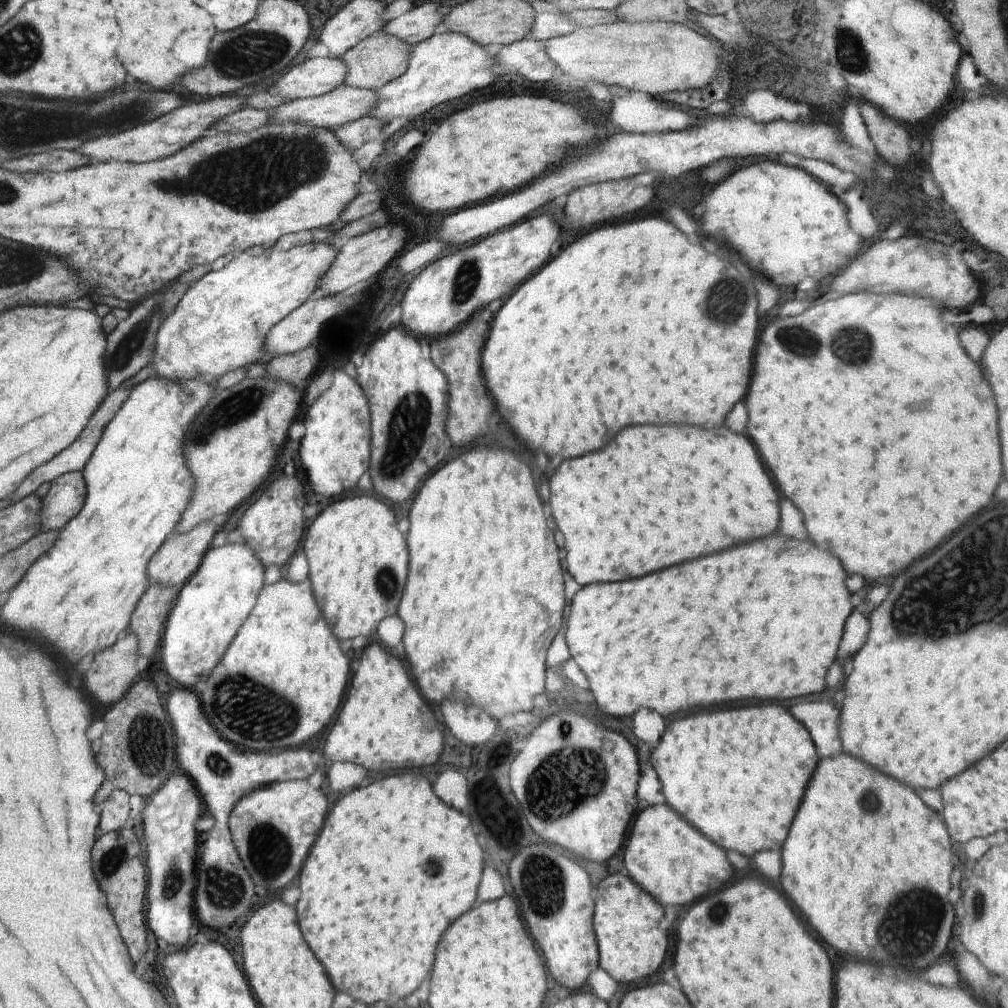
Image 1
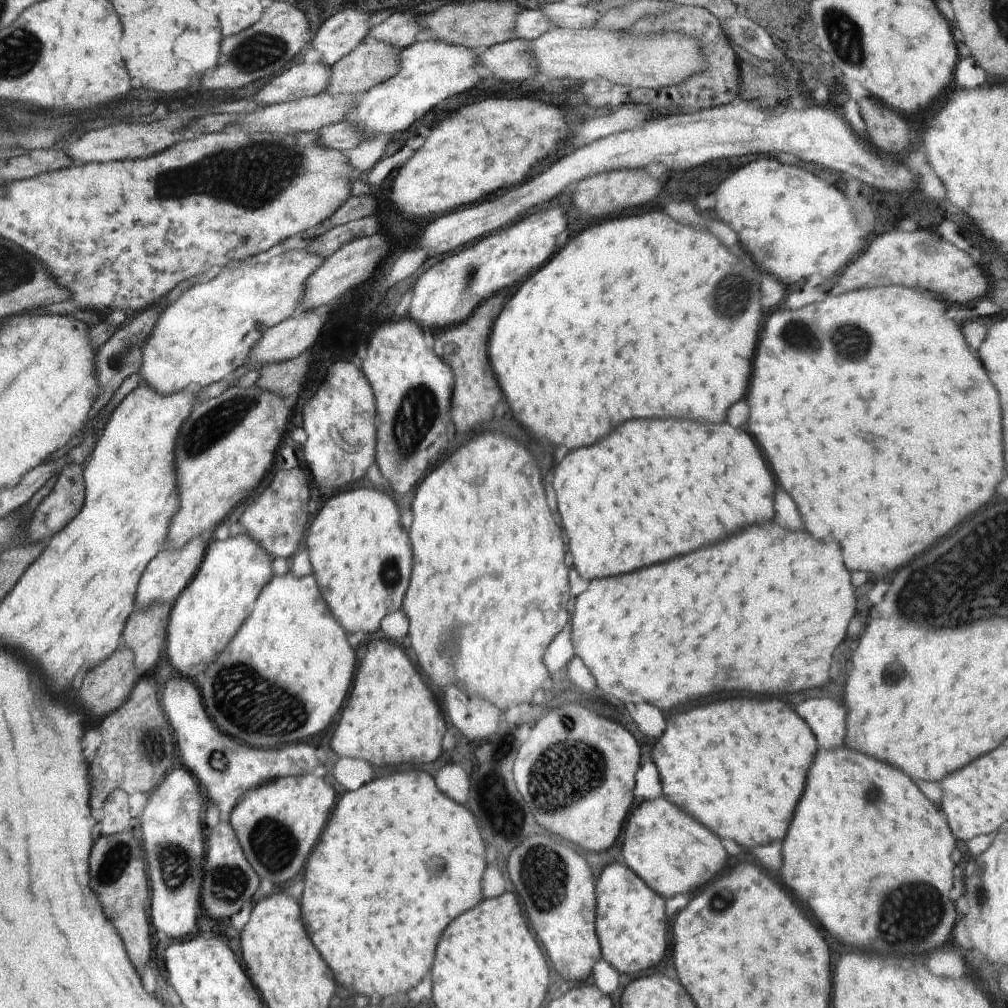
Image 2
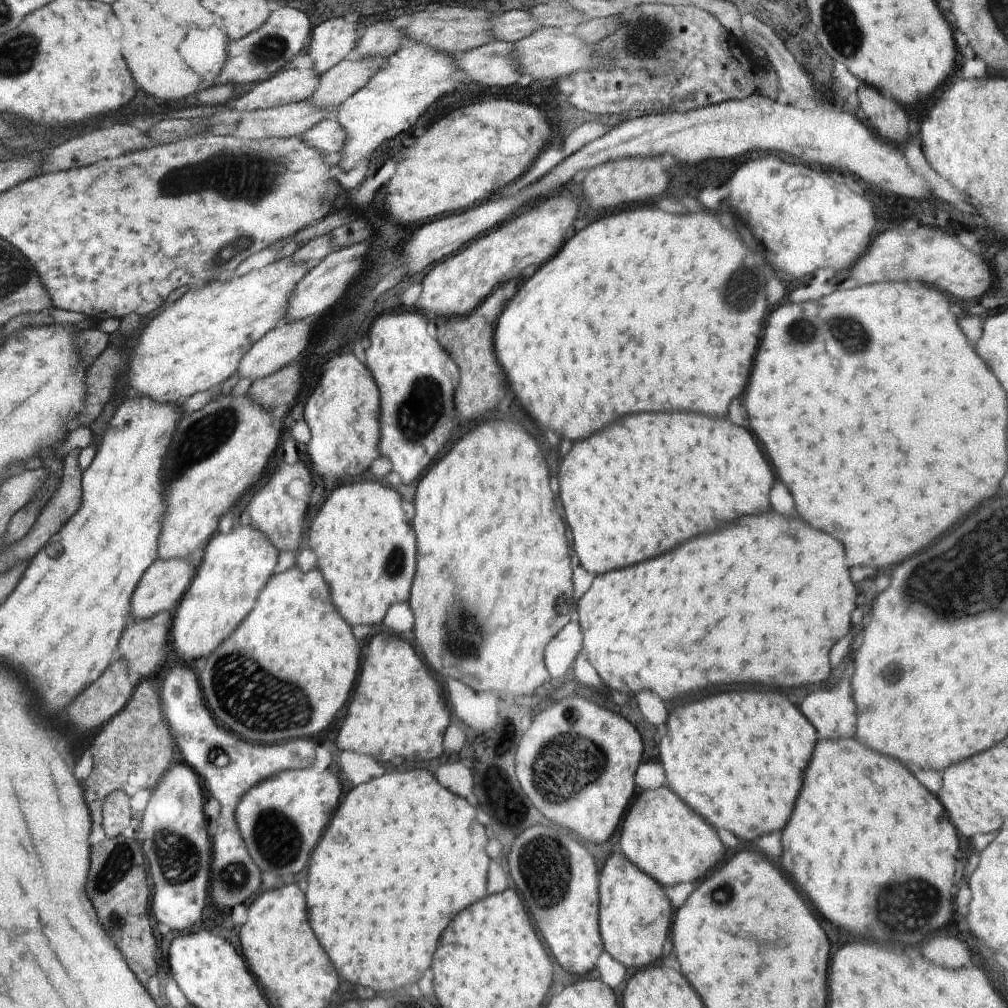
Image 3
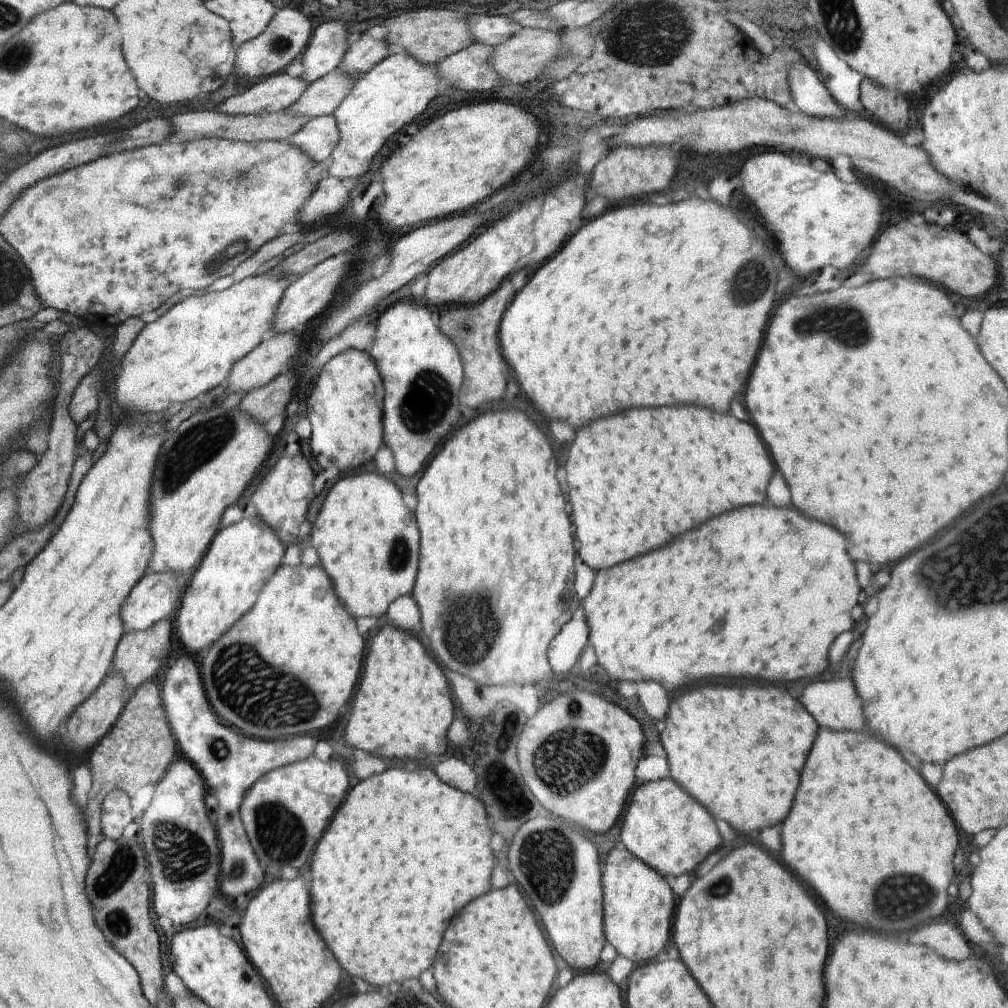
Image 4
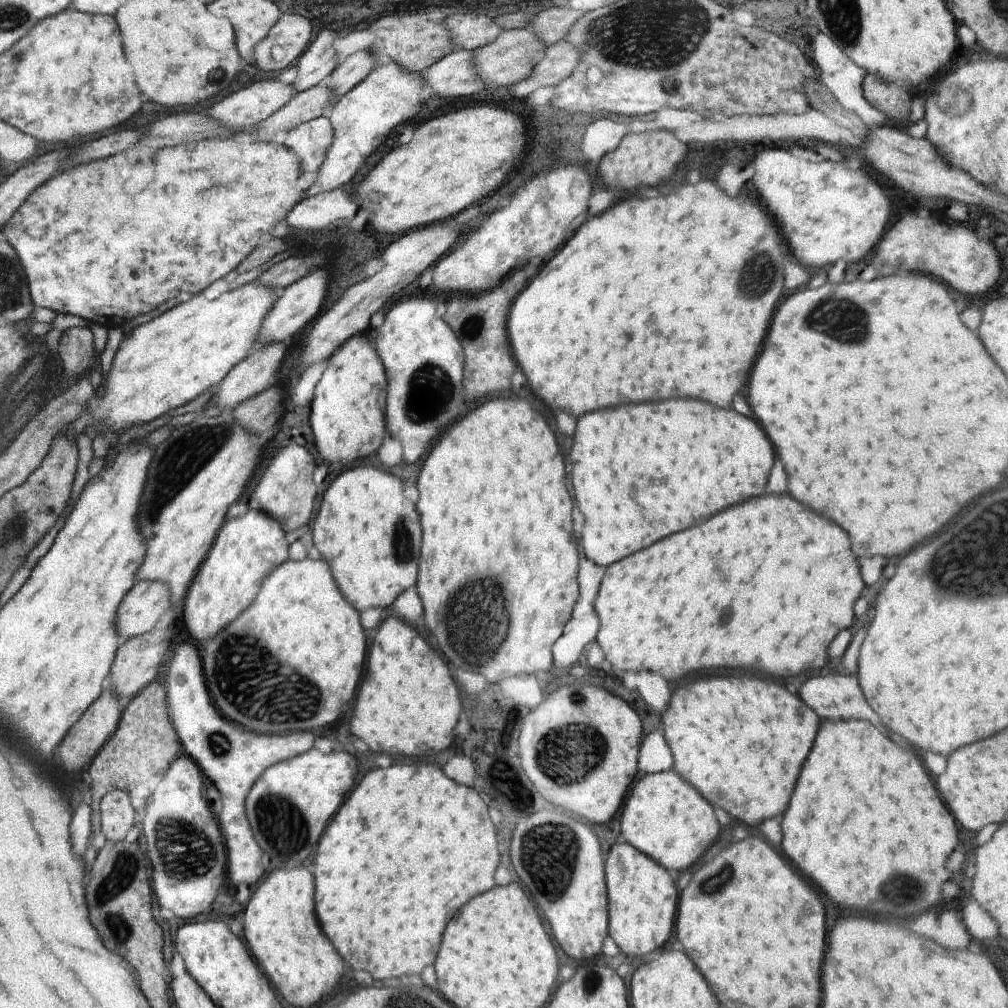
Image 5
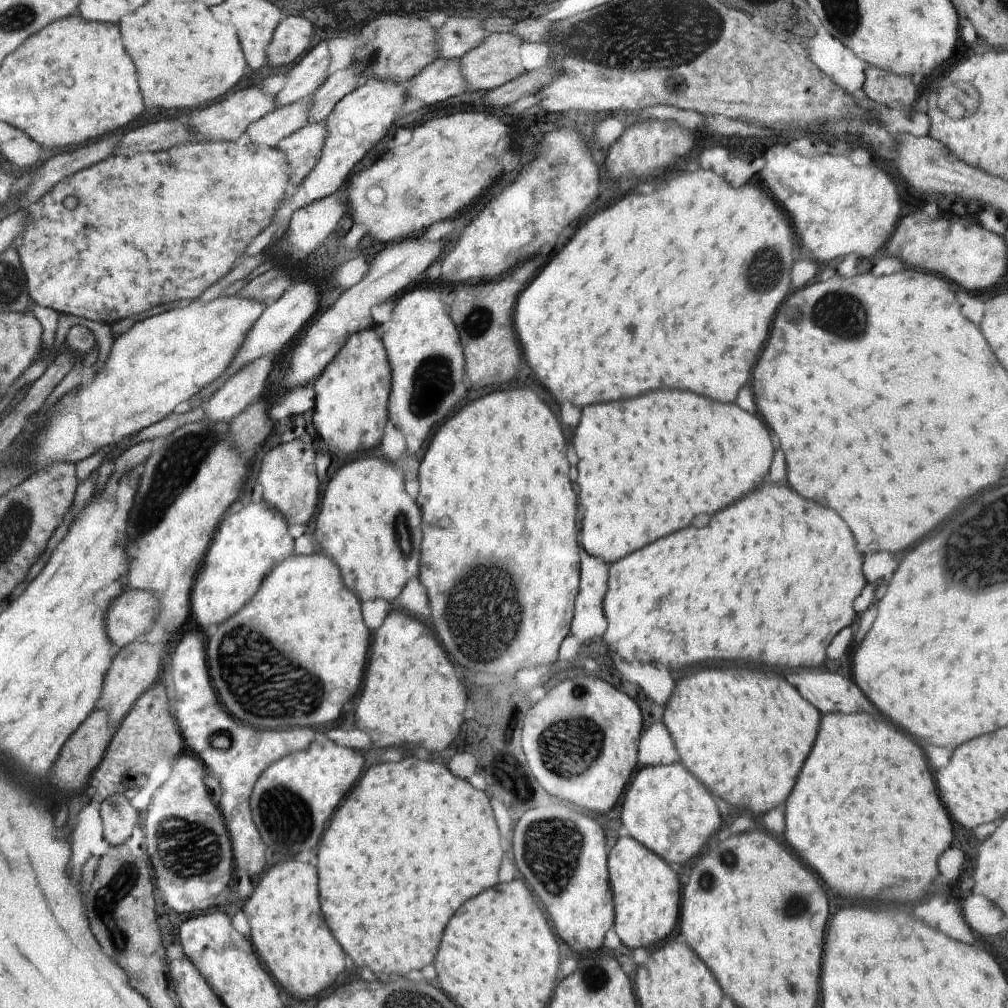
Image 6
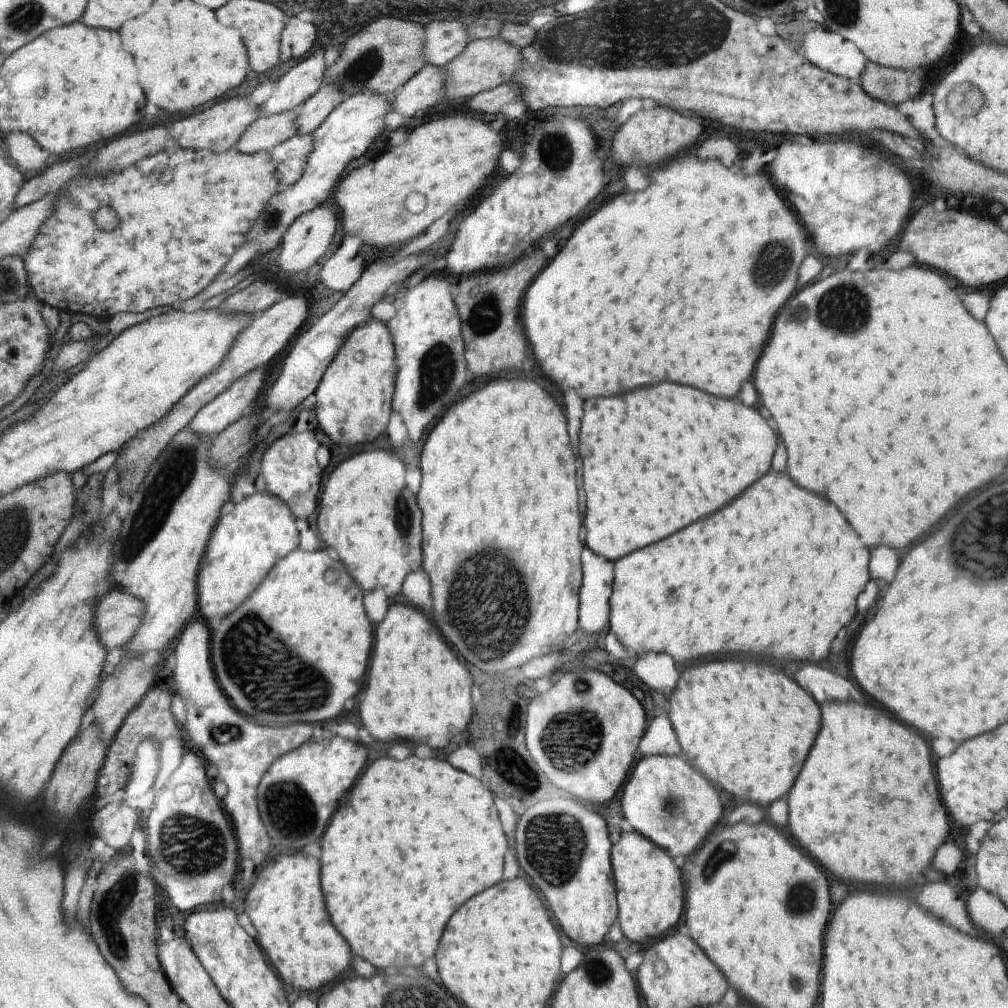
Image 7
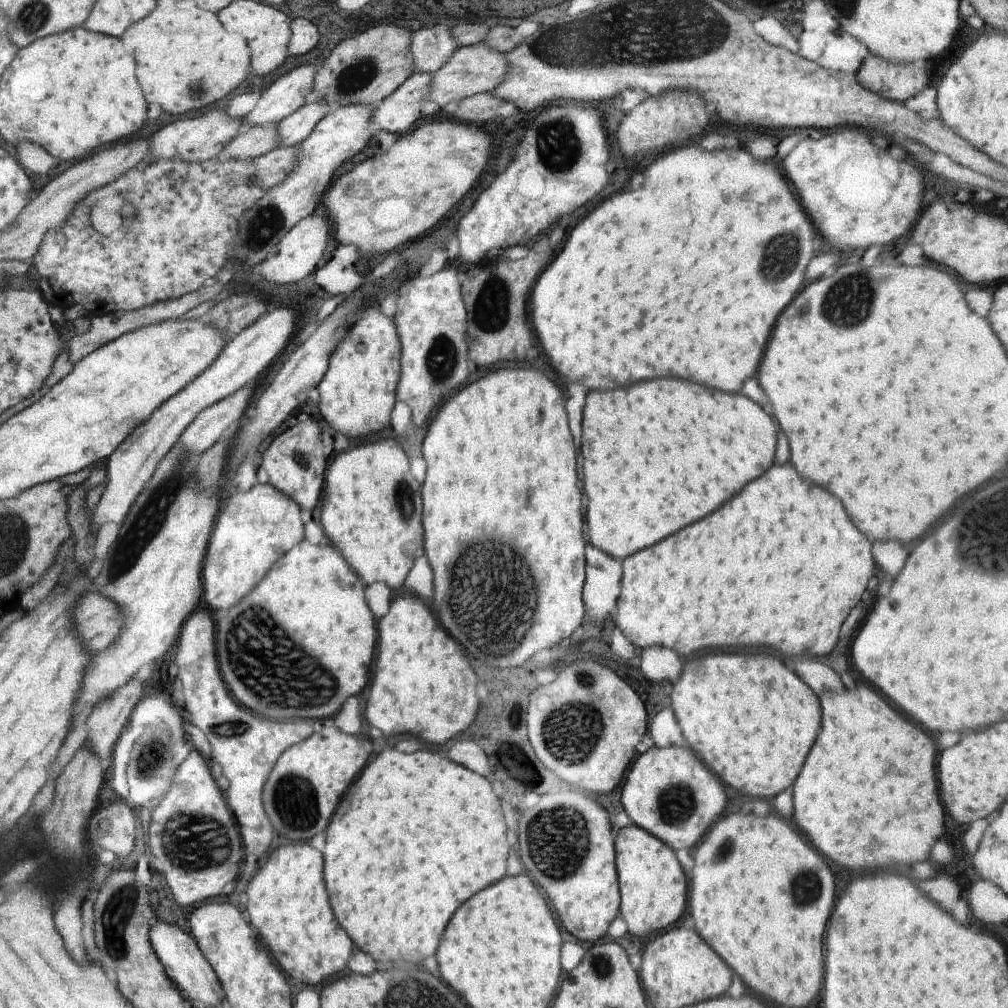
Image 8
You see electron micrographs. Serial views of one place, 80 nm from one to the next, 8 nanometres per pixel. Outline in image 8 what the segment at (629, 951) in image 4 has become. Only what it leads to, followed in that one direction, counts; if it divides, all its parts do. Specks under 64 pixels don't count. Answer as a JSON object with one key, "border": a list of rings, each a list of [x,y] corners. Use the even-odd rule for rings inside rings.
{"border":[[[630,826],[614,832],[616,868],[621,896],[620,916],[628,932],[644,938],[676,924],[686,910],[686,878],[675,852],[640,827]]]}

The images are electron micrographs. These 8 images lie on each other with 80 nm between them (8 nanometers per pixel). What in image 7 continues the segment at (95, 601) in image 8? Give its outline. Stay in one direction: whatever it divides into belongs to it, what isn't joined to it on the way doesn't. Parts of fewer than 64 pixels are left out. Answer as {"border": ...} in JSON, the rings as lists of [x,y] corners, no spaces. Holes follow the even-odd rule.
{"border":[[[112,589],[98,598],[94,612],[94,632],[109,651],[126,647],[144,618],[144,602],[130,594]]]}

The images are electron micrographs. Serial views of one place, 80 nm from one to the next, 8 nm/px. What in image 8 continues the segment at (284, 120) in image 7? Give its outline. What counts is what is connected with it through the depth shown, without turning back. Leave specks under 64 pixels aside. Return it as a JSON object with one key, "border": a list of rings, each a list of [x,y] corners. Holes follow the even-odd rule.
{"border":[[[244,123],[240,132],[227,144],[222,153],[233,159],[253,161],[256,157],[274,150],[281,144],[277,124]]]}

